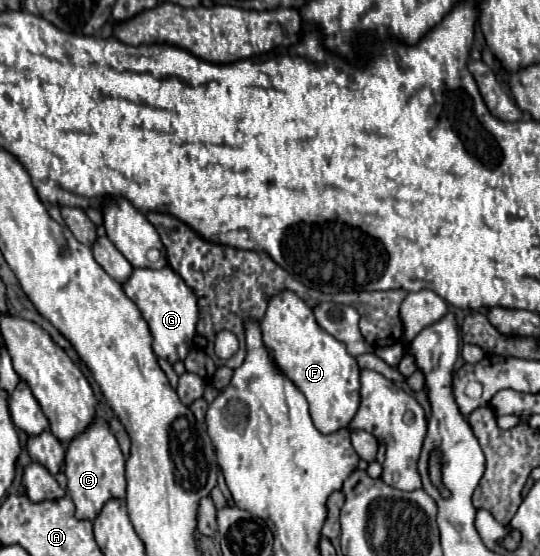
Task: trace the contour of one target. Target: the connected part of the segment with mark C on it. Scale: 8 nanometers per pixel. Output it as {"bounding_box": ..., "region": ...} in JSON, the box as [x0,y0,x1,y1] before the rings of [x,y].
{"bounding_box":[65,418,125,522],"region":[[[97,418],[81,436],[69,442],[65,456],[65,474],[67,492],[75,502],[75,516],[79,520],[93,522],[109,500],[125,498],[125,456],[121,454],[115,436],[109,432],[107,422]]]}

